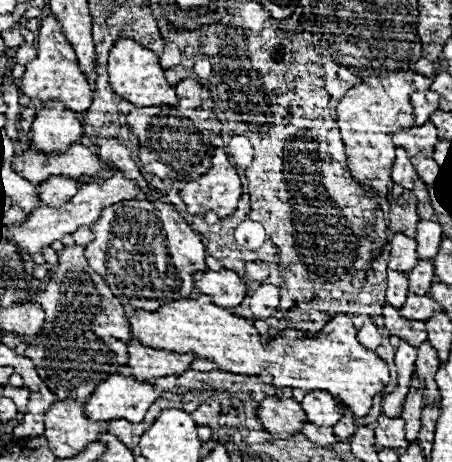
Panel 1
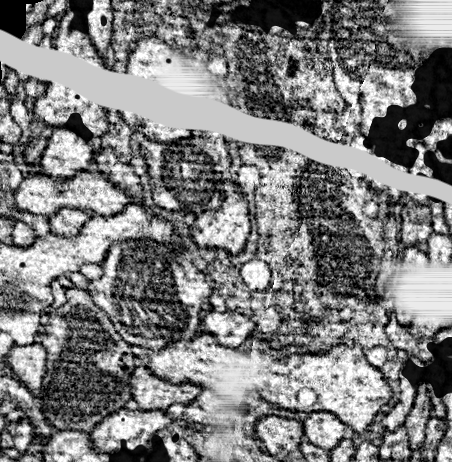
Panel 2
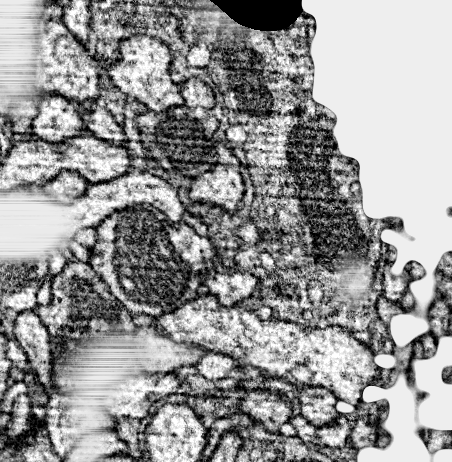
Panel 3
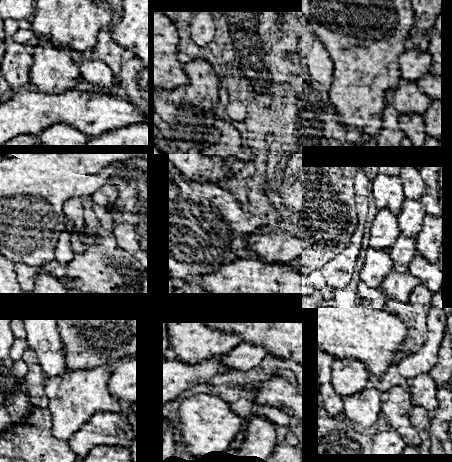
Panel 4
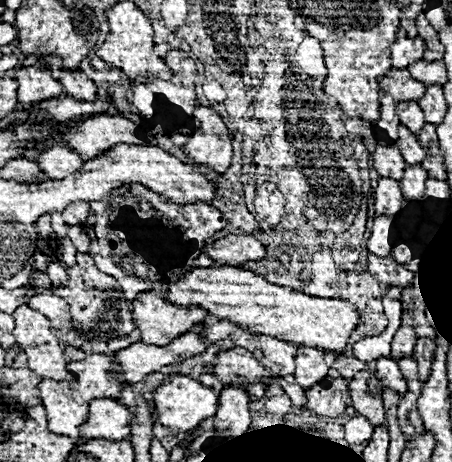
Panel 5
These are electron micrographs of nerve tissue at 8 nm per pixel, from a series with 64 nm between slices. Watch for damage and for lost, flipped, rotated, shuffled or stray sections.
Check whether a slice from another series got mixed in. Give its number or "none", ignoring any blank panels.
none

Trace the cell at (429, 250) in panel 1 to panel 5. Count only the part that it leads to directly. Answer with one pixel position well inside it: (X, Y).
(413, 184)

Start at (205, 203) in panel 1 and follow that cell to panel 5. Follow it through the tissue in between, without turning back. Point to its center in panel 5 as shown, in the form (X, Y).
(211, 146)

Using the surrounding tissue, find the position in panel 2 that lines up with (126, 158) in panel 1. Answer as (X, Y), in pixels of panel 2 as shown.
(134, 192)

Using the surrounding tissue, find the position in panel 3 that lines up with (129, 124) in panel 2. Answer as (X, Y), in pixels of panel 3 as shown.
(118, 91)

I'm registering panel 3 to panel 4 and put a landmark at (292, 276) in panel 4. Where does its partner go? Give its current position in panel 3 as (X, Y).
(255, 313)

